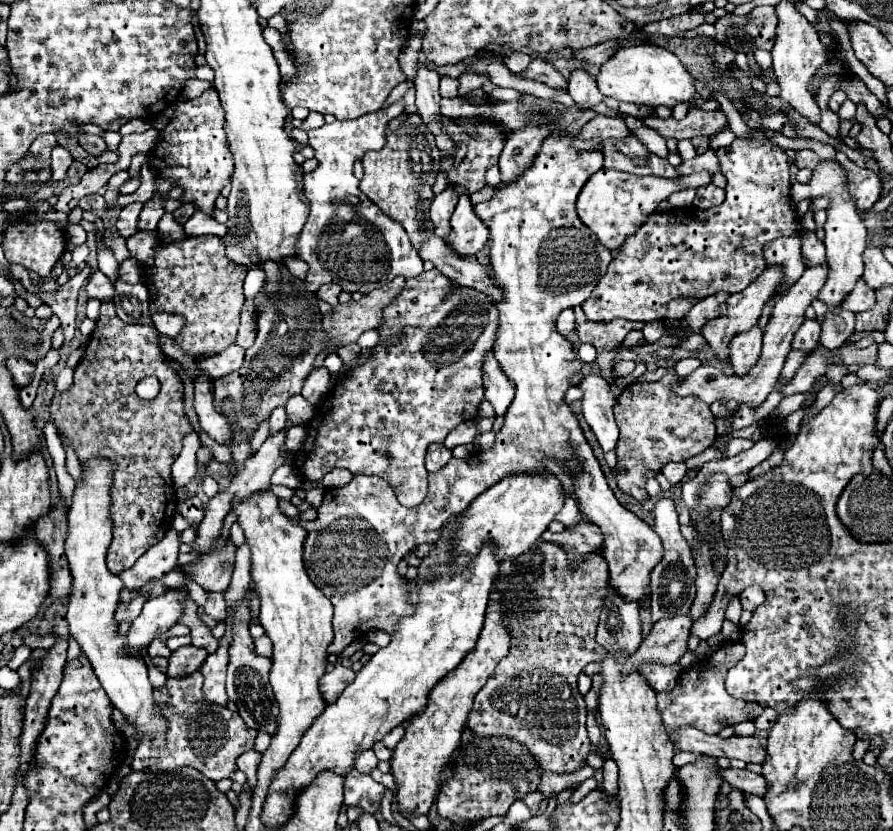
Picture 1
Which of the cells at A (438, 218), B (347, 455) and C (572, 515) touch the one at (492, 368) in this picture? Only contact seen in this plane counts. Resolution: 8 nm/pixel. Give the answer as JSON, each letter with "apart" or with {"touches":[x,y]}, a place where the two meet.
{"A":"apart","B":{"touches":[482,374]},"C":"apart"}

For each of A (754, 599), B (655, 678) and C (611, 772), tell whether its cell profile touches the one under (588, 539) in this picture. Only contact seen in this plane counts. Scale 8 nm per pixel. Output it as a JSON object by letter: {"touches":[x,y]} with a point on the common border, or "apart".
{"A":"apart","B":"apart","C":"apart"}

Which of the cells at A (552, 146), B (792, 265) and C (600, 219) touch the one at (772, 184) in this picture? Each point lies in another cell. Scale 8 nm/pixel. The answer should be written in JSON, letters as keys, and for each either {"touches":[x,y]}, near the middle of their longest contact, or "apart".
{"A":{"touches":[599,278]},"B":{"touches":[773,240]},"C":{"touches":[636,231]}}

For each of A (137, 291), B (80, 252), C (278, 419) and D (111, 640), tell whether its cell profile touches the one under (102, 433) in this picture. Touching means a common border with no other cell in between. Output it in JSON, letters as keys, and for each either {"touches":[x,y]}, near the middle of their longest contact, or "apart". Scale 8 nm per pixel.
{"A":{"touches":[126,321]},"B":"apart","C":"apart","D":{"touches":[108,509]}}

